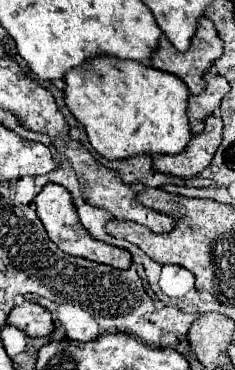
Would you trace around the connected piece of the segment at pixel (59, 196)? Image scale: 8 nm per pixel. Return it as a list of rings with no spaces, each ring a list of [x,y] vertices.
[[[46,184],[42,188],[42,192],[34,198],[36,206],[38,206],[38,218],[42,220],[50,240],[60,248],[64,250],[66,254],[72,254],[72,256],[80,256],[80,258],[86,258],[86,260],[92,260],[92,262],[100,262],[100,264],[108,264],[108,266],[114,266],[114,268],[120,268],[120,270],[126,270],[130,264],[132,264],[132,256],[128,250],[120,250],[116,246],[110,246],[106,242],[100,242],[100,240],[94,240],[90,236],[90,232],[84,230],[84,226],[80,224],[80,218],[78,218],[78,212],[76,212],[76,206],[74,206],[74,200],[70,196],[70,192],[64,188],[64,186],[58,186],[58,184]]]

